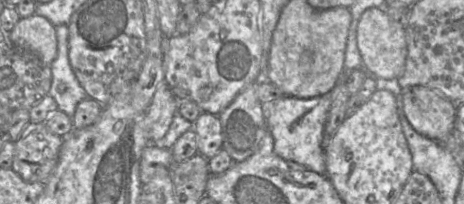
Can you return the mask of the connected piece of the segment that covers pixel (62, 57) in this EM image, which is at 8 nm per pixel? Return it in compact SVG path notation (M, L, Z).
M57 25L57 55L50 64L52 84L49 91L58 105L58 110L71 118L75 114L77 105L84 99L90 98L76 78L68 57L68 26Z

